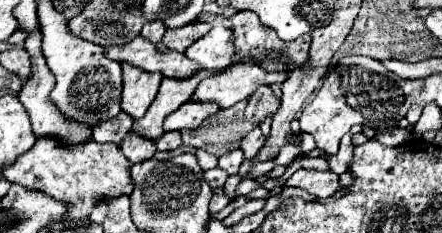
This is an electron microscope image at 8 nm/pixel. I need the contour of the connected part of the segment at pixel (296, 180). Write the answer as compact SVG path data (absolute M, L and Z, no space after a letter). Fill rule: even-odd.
M299 169L295 171L285 185L301 187L315 197L331 197L339 191L339 175L333 171L315 171L315 169Z

